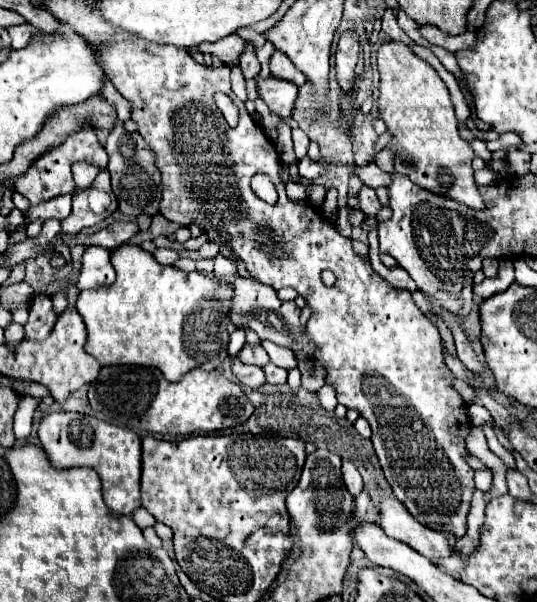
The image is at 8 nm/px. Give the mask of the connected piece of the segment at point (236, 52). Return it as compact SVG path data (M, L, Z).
M231 34L214 42L214 44L202 44L198 50L202 54L216 56L222 64L231 67L233 64L238 63L242 48L244 48L244 40L240 36L236 36L236 34Z

